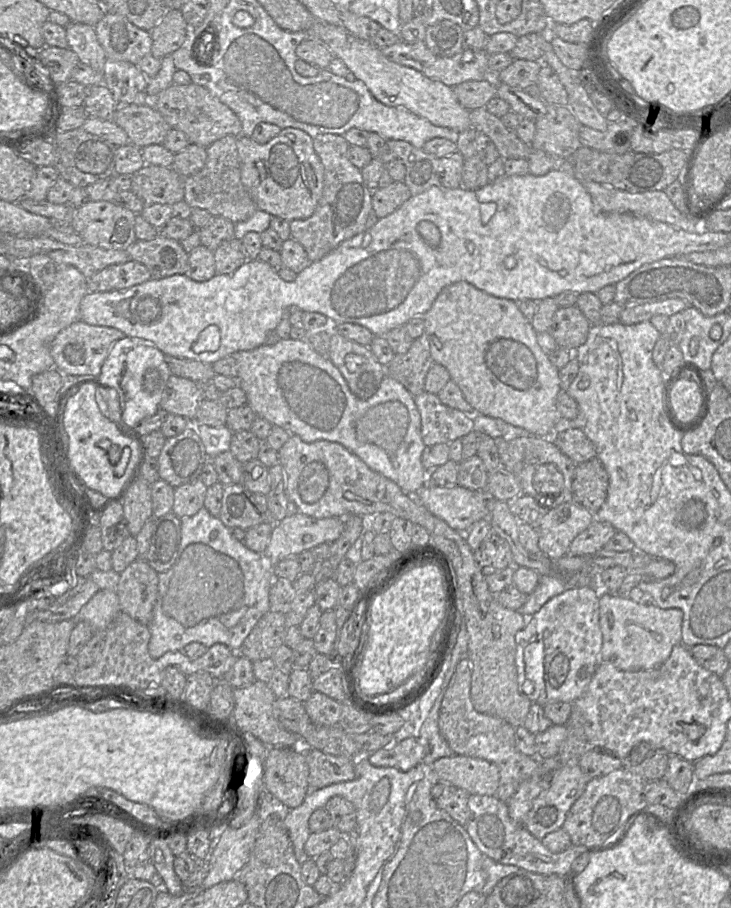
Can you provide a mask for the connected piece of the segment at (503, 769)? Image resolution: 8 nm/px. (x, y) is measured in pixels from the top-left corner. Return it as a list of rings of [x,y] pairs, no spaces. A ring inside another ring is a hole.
[[[465,657],[457,665],[442,699],[438,719],[439,731],[455,754],[484,759],[497,765],[500,780],[496,797],[507,803],[520,784],[531,777],[542,759],[527,756],[516,748],[516,729],[508,722],[478,712],[471,701],[470,690],[471,662]]]

